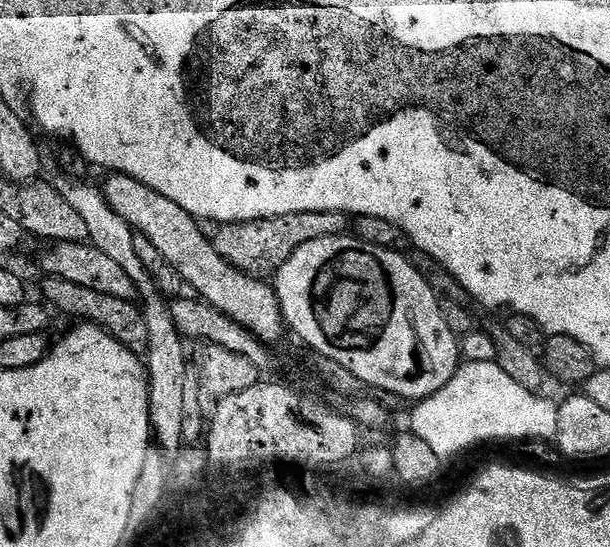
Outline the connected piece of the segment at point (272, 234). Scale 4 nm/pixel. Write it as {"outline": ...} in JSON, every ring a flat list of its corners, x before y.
{"outline":[[304,211,259,221,235,221,223,224,219,229,222,230,212,237,219,256,233,269,247,273,249,277,266,279,277,274,278,269,292,259,296,250,304,247,304,243,312,243,312,239,343,236,348,229,348,217,336,211]]}

